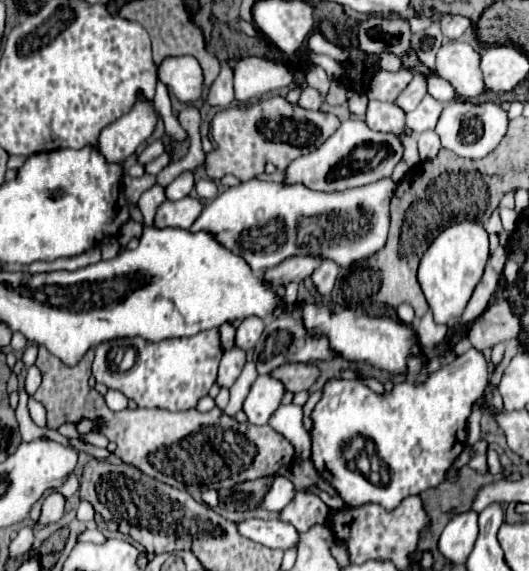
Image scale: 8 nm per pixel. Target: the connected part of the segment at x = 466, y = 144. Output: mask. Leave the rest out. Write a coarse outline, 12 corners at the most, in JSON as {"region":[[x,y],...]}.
{"region":[[493,102],[445,104],[435,132],[463,158],[483,158],[507,132]]}

